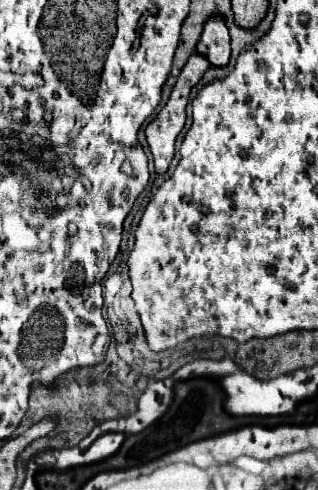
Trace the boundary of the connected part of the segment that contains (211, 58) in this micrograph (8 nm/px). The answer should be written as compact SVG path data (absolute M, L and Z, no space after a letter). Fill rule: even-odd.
M211 17L205 23L201 41L197 43L197 53L203 55L215 67L225 67L229 63L231 55L229 29L221 17Z

